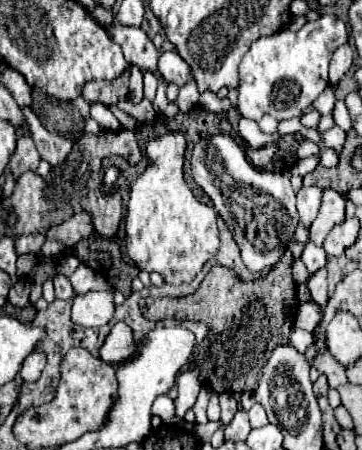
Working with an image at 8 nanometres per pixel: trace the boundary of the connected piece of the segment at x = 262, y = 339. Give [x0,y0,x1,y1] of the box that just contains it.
[141,263,297,393]

